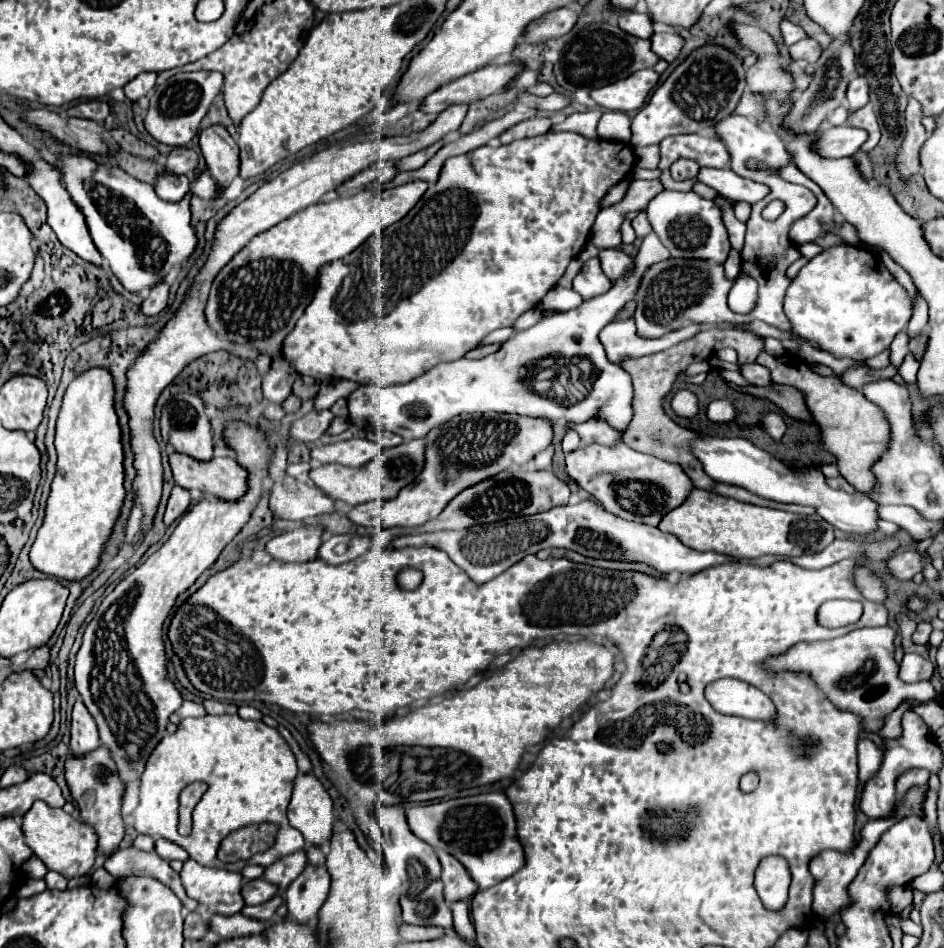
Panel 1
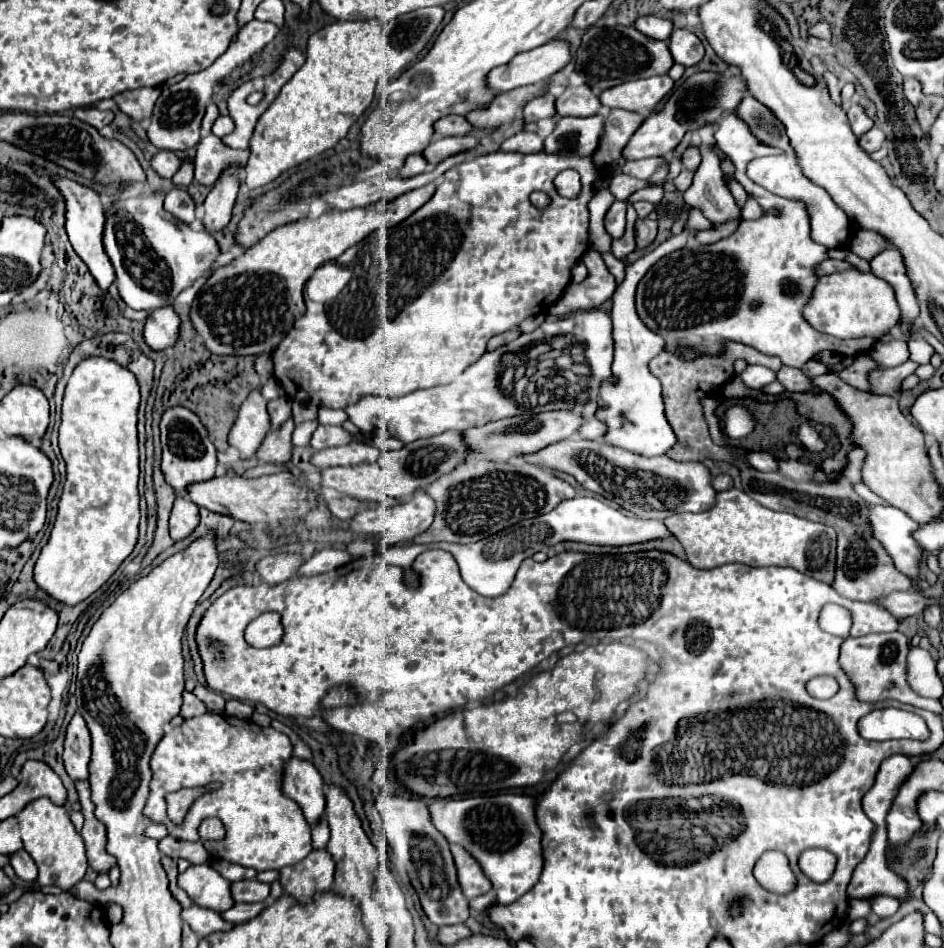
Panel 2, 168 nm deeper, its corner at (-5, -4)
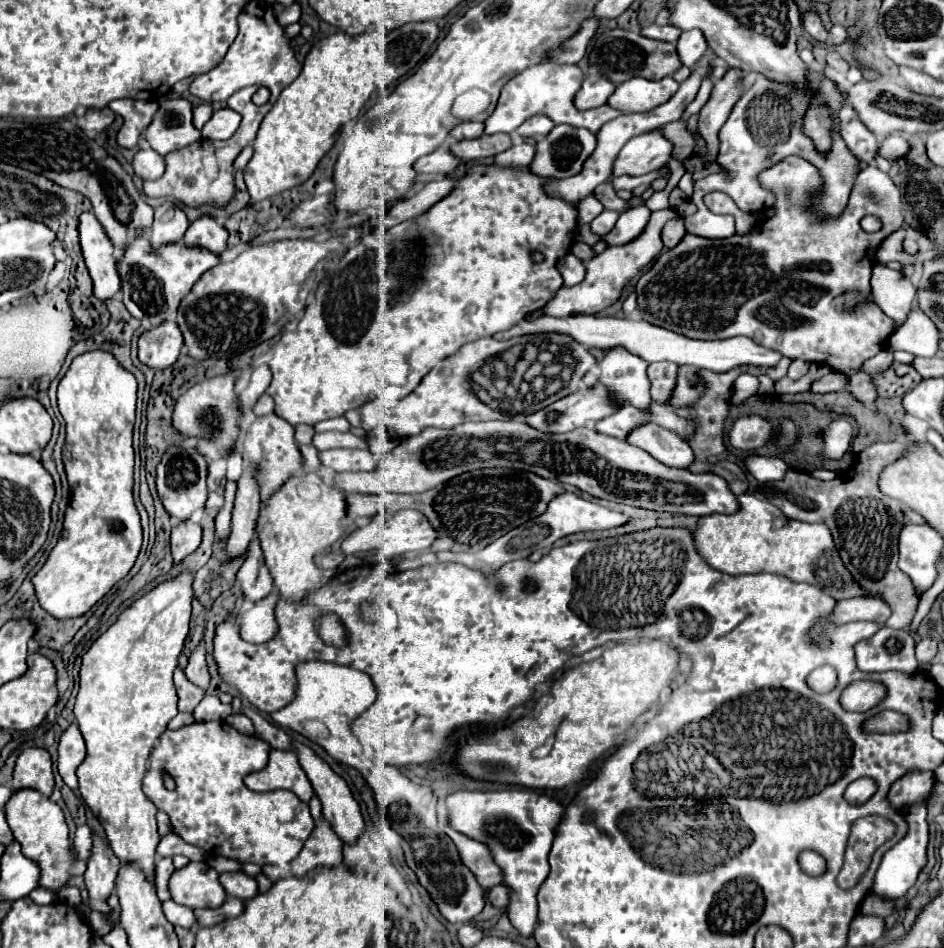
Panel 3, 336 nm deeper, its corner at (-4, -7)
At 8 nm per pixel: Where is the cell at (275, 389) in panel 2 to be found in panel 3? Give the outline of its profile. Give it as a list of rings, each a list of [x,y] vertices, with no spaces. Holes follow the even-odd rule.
[[[262,395],[262,397],[258,397],[258,401],[254,403],[254,415],[256,417],[262,417],[262,415],[266,415],[266,413],[272,413],[274,411],[274,401],[272,401],[272,397],[270,395]]]

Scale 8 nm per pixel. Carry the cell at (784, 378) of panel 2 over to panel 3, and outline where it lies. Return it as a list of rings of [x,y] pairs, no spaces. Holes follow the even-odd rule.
[[[832,371],[826,377],[822,377],[820,381],[816,381],[810,391],[814,391],[814,393],[832,393],[832,391],[842,391],[846,387],[848,387],[848,375]]]

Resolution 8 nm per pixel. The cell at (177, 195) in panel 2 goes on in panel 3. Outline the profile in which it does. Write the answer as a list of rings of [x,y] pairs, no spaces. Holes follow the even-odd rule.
[[[162,203],[154,211],[154,225],[150,233],[152,247],[160,249],[162,245],[168,245],[168,243],[180,243],[188,225],[190,223],[180,207],[172,203]]]

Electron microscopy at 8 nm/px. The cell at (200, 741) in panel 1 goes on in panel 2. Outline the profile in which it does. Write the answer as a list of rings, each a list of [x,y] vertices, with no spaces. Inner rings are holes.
[[[203,714],[197,718],[185,720],[181,726],[167,730],[167,734],[161,738],[157,744],[157,750],[151,756],[151,770],[153,770],[153,780],[151,780],[151,794],[145,804],[145,818],[153,824],[163,824],[169,830],[169,836],[177,840],[189,840],[197,842],[199,834],[197,828],[203,818],[207,816],[217,816],[225,824],[225,838],[215,840],[215,842],[205,842],[205,850],[211,856],[217,856],[221,860],[241,864],[245,868],[255,868],[257,872],[265,870],[281,870],[289,864],[301,862],[313,848],[311,848],[311,828],[303,818],[303,812],[299,806],[287,798],[281,792],[281,780],[283,780],[283,768],[293,758],[293,744],[291,740],[277,732],[275,728],[259,726],[251,720],[241,720],[241,718],[231,718],[223,714]],[[209,782],[219,782],[221,788],[213,790],[199,800],[193,802],[191,810],[185,816],[183,826],[175,826],[167,818],[167,794],[177,792],[181,788],[195,788],[195,786],[205,786]]]

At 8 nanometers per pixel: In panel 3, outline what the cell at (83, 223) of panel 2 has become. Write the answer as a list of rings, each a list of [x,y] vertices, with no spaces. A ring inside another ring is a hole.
[[[92,213],[80,217],[80,247],[94,281],[94,295],[102,301],[112,299],[120,291],[118,261],[112,243]]]

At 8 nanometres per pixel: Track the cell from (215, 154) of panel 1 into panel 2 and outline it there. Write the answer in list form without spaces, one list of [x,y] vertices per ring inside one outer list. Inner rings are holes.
[[[231,166],[223,170],[221,178],[215,182],[213,190],[205,198],[203,204],[203,224],[207,232],[217,232],[225,228],[231,220],[231,210],[237,200],[239,184],[243,180],[243,168],[241,166]]]

